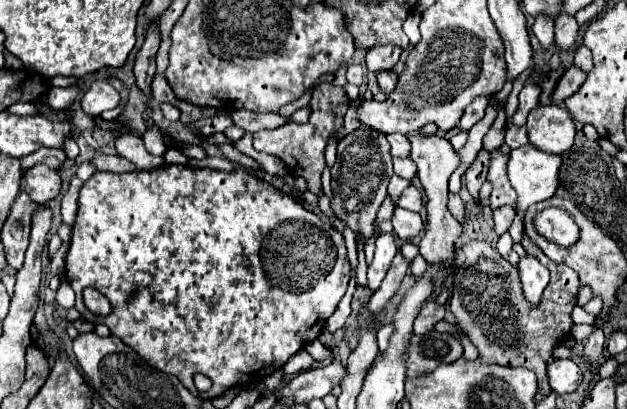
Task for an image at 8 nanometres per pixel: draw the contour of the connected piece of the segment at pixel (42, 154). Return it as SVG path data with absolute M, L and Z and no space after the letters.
M38 149L36 153L30 153L28 157L24 157L20 161L20 167L22 167L22 171L28 171L30 167L34 167L38 163L44 163L52 169L60 169L64 159L66 159L66 153L62 149Z

